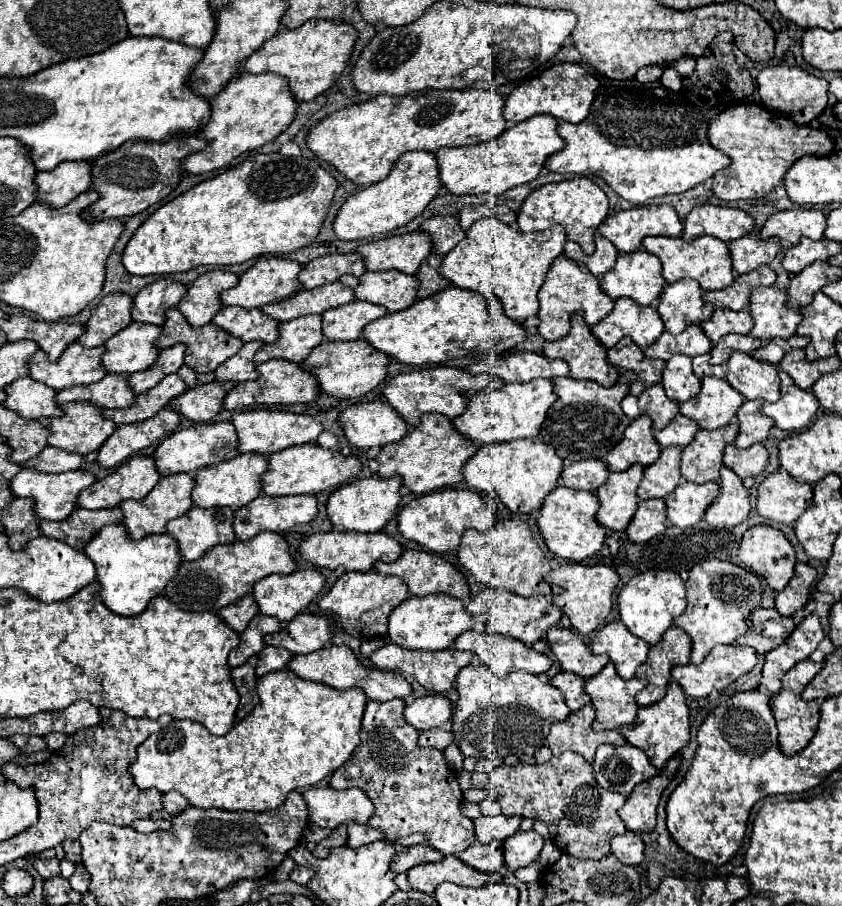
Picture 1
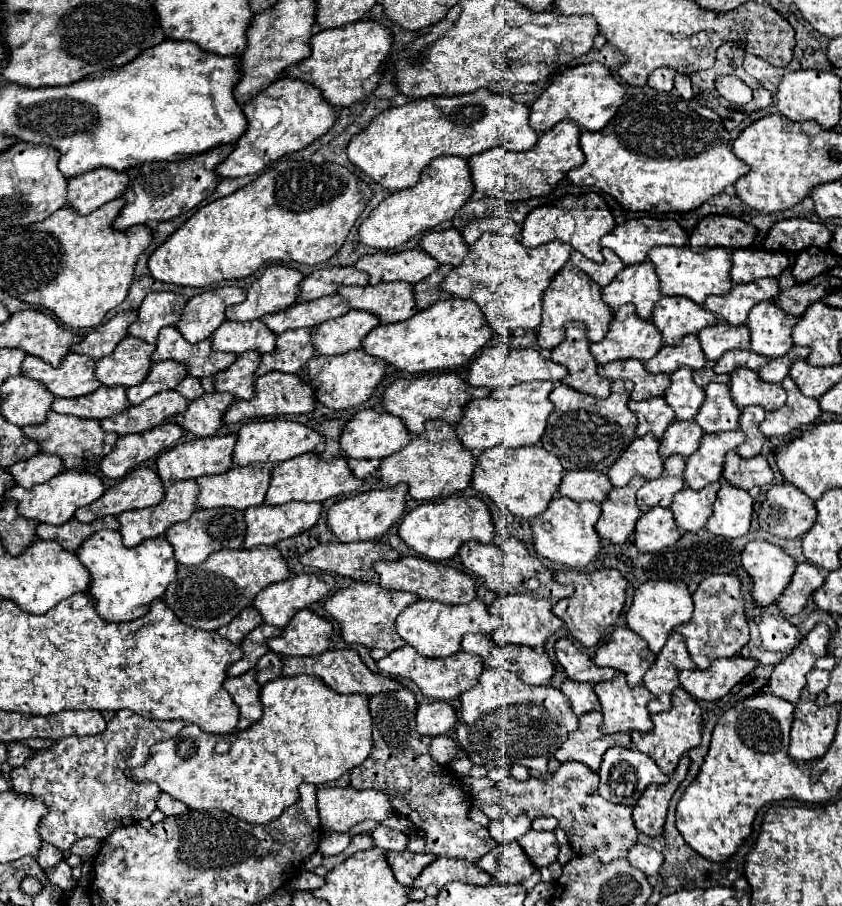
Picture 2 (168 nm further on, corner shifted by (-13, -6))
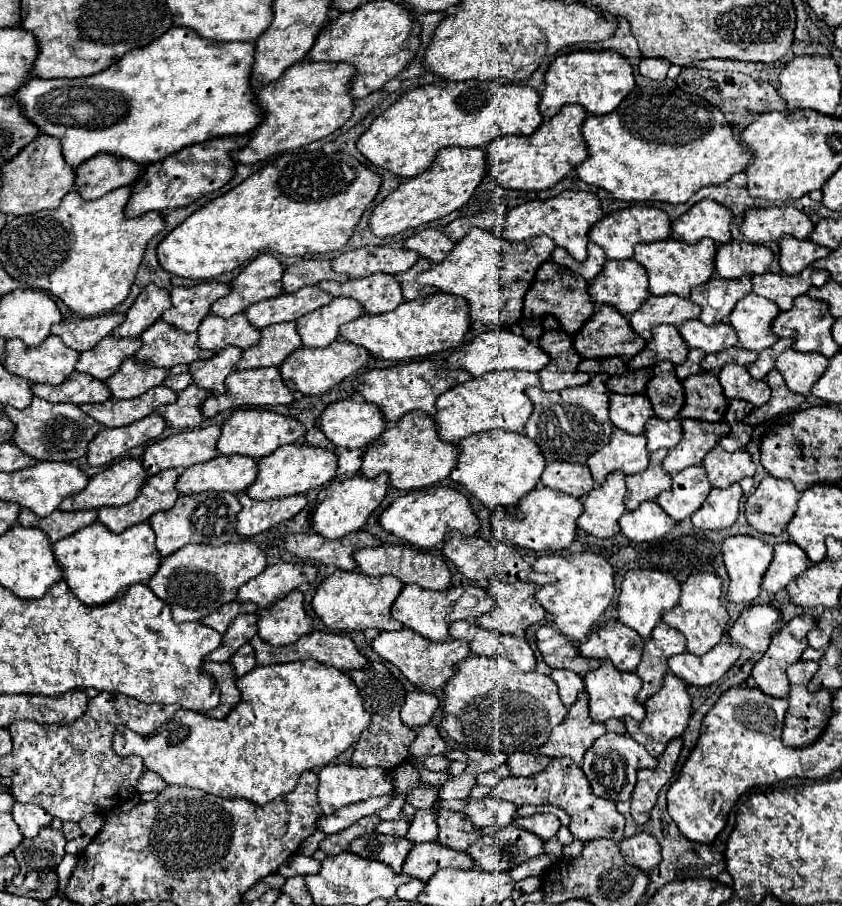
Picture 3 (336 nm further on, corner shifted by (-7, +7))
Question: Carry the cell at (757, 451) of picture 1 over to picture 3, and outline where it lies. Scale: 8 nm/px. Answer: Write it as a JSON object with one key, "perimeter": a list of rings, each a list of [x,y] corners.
{"perimeter":[[[721,445],[713,447],[705,455],[703,467],[709,475],[709,483],[713,487],[719,487],[719,489],[729,487],[731,483],[735,483],[743,477],[753,477],[755,475],[755,463],[745,449],[729,453],[729,451],[721,449]]]}

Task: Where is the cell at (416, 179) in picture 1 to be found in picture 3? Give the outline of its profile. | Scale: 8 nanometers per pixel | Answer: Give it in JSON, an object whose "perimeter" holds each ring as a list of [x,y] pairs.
{"perimeter":[[[445,147],[437,153],[433,165],[407,181],[403,181],[397,189],[393,189],[379,205],[375,205],[371,217],[369,217],[369,229],[377,237],[391,237],[405,229],[415,229],[419,225],[425,225],[429,221],[441,219],[449,215],[451,211],[459,209],[469,201],[475,187],[481,183],[485,175],[485,151],[479,147],[467,149],[467,147]]]}

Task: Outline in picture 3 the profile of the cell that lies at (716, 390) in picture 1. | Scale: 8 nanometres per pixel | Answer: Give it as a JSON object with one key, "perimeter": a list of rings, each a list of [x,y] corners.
{"perimeter":[[[715,373],[689,375],[683,381],[685,387],[685,405],[679,415],[683,419],[703,419],[703,421],[721,421],[725,419],[727,397],[717,381]]]}

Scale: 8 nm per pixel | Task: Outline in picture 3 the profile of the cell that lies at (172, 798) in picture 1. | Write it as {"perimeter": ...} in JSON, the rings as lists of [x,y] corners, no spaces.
{"perimeter":[[[145,771],[141,781],[137,783],[137,791],[141,791],[141,793],[145,793],[145,791],[161,793],[165,787],[167,787],[167,783],[157,773],[153,773],[153,771]]]}

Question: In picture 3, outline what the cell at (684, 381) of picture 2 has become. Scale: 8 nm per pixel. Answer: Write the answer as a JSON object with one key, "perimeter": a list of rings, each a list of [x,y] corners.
{"perimeter":[[[659,361],[653,367],[653,375],[647,383],[647,395],[657,417],[673,419],[679,415],[685,401],[685,389],[677,379],[675,365],[671,361]]]}

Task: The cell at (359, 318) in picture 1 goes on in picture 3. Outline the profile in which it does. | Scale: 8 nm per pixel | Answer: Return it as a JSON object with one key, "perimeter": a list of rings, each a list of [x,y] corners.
{"perimeter":[[[335,297],[329,305],[297,319],[297,331],[305,347],[327,347],[341,335],[341,325],[363,313],[363,305],[355,299]]]}

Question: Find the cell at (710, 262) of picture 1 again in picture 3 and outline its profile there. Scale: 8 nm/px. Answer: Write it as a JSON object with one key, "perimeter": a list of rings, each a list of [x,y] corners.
{"perimeter":[[[655,241],[651,245],[637,245],[633,255],[649,275],[649,291],[653,295],[667,295],[675,293],[679,297],[689,297],[691,289],[697,285],[705,285],[715,273],[713,261],[715,261],[715,245],[713,241],[707,241],[707,245],[701,247],[701,255],[697,253],[697,243],[681,243],[681,241]]]}

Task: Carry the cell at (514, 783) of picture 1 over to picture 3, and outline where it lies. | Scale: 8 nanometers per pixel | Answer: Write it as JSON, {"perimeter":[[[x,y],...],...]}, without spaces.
{"perimeter":[[[553,759],[541,773],[533,777],[513,777],[513,775],[505,777],[491,789],[491,795],[497,799],[511,801],[519,807],[525,803],[531,803],[531,805],[551,803],[551,805],[561,807],[571,817],[569,831],[579,841],[589,841],[589,839],[599,839],[599,837],[613,839],[613,841],[623,839],[625,817],[617,811],[617,805],[613,801],[605,801],[593,795],[585,773],[579,769],[579,765],[575,765],[569,759]]]}

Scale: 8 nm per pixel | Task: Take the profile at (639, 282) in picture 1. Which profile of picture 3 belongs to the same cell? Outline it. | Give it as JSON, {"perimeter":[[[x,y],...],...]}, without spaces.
{"perimeter":[[[635,259],[607,261],[603,271],[591,281],[589,297],[593,303],[605,303],[623,315],[631,315],[649,297],[647,285],[647,273]]]}

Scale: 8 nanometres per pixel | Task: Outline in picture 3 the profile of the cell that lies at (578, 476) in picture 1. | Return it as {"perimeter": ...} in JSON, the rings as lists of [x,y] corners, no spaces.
{"perimeter":[[[551,461],[545,467],[545,473],[541,475],[541,483],[573,497],[583,497],[595,487],[593,475],[589,473],[587,465],[567,461]]]}

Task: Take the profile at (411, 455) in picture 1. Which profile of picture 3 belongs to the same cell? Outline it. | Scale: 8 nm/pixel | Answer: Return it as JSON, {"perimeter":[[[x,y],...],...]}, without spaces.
{"perimeter":[[[421,411],[407,413],[395,427],[385,429],[383,435],[379,435],[363,453],[363,465],[361,471],[365,477],[373,479],[379,473],[389,473],[389,483],[395,489],[423,489],[431,487],[435,483],[441,483],[449,477],[451,469],[455,467],[459,457],[459,449],[453,443],[447,443],[439,437],[437,423],[431,415],[425,415]]]}

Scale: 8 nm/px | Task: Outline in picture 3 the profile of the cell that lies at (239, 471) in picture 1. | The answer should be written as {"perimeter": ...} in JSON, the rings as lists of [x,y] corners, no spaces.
{"perimeter":[[[219,455],[205,463],[187,467],[177,481],[181,495],[201,491],[229,491],[243,493],[259,473],[257,461],[245,455]]]}

